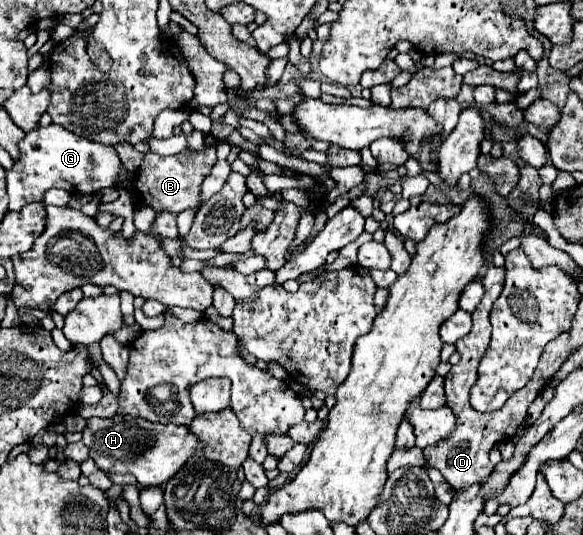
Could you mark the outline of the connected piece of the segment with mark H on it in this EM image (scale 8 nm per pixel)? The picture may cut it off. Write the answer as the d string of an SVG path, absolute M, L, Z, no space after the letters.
M133 416L89 418L83 430L83 444L89 448L89 458L107 474L133 474L141 486L163 486L175 476L183 464L203 444L189 432L187 426L153 424Z

